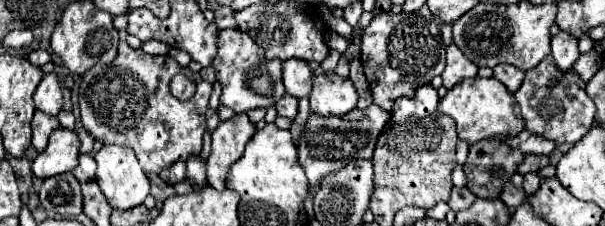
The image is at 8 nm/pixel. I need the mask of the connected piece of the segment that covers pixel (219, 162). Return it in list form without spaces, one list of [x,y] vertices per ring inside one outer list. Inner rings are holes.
[[[246,113],[234,115],[232,119],[220,121],[212,133],[212,151],[206,161],[208,185],[222,191],[226,187],[226,175],[230,165],[244,153],[244,145],[256,133],[256,123]]]

